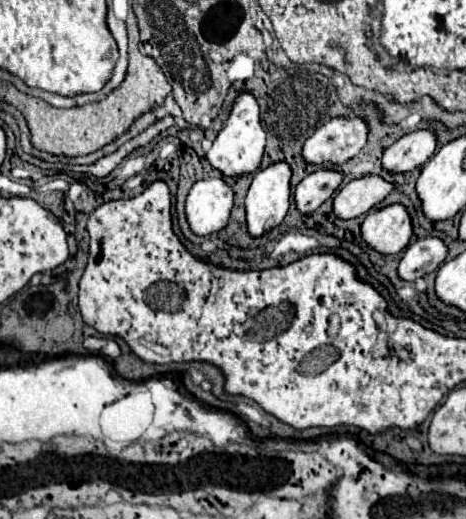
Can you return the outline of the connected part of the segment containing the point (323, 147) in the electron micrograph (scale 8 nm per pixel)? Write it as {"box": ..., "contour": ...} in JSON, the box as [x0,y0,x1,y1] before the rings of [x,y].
{"box":[304,117,368,163],"contour":[[[336,117],[314,131],[304,143],[308,163],[344,163],[360,153],[366,145],[368,125],[364,117]]]}

